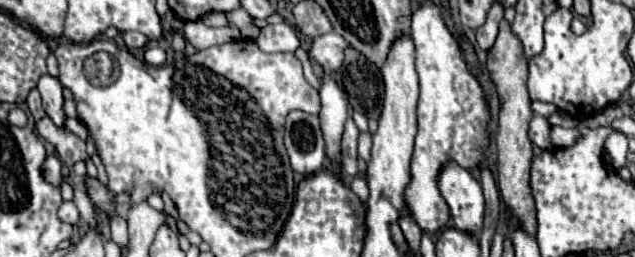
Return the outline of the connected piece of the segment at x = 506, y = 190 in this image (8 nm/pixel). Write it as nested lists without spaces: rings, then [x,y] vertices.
[[[503,20],[499,24],[499,36],[493,48],[487,54],[487,72],[493,80],[501,110],[497,122],[497,170],[499,170],[499,194],[511,210],[511,216],[519,222],[521,230],[535,234],[537,220],[535,220],[535,202],[533,194],[529,192],[529,164],[533,158],[533,144],[527,136],[529,120],[533,116],[531,98],[527,94],[527,58],[521,52],[521,42],[513,36],[509,22]]]

